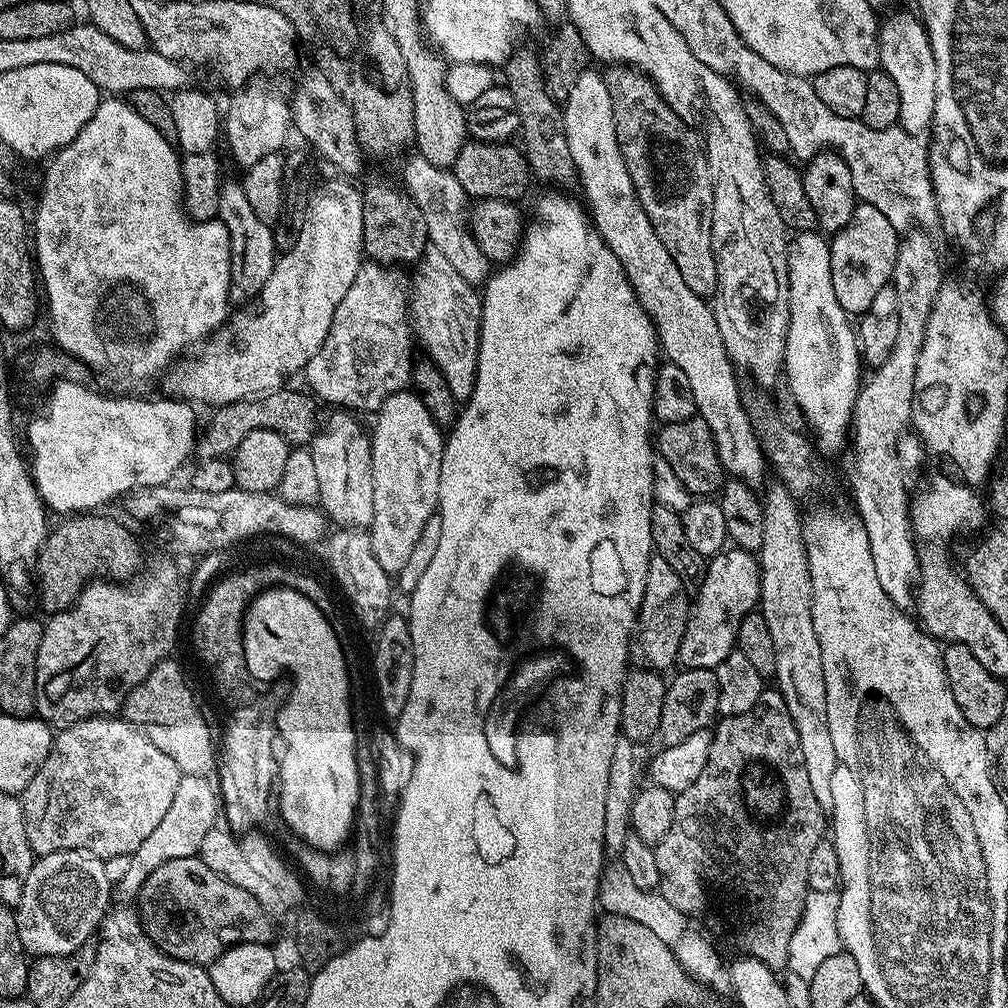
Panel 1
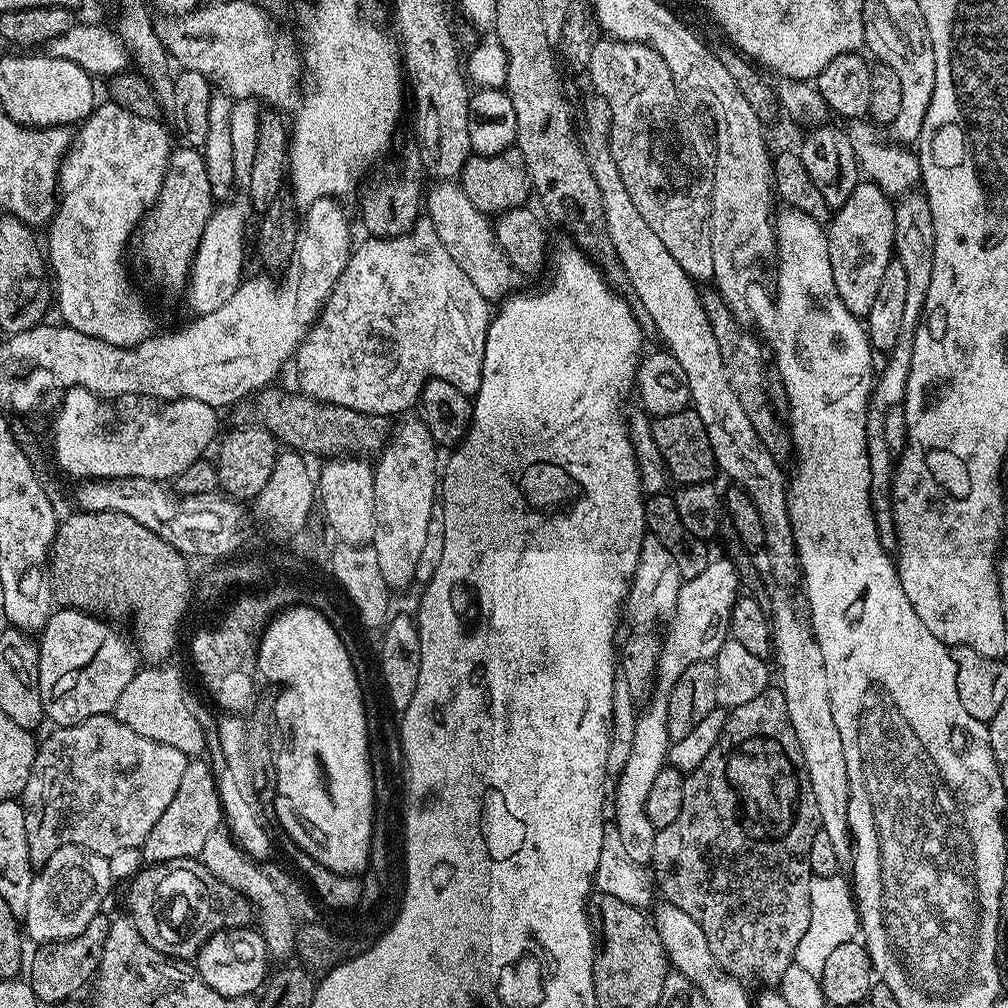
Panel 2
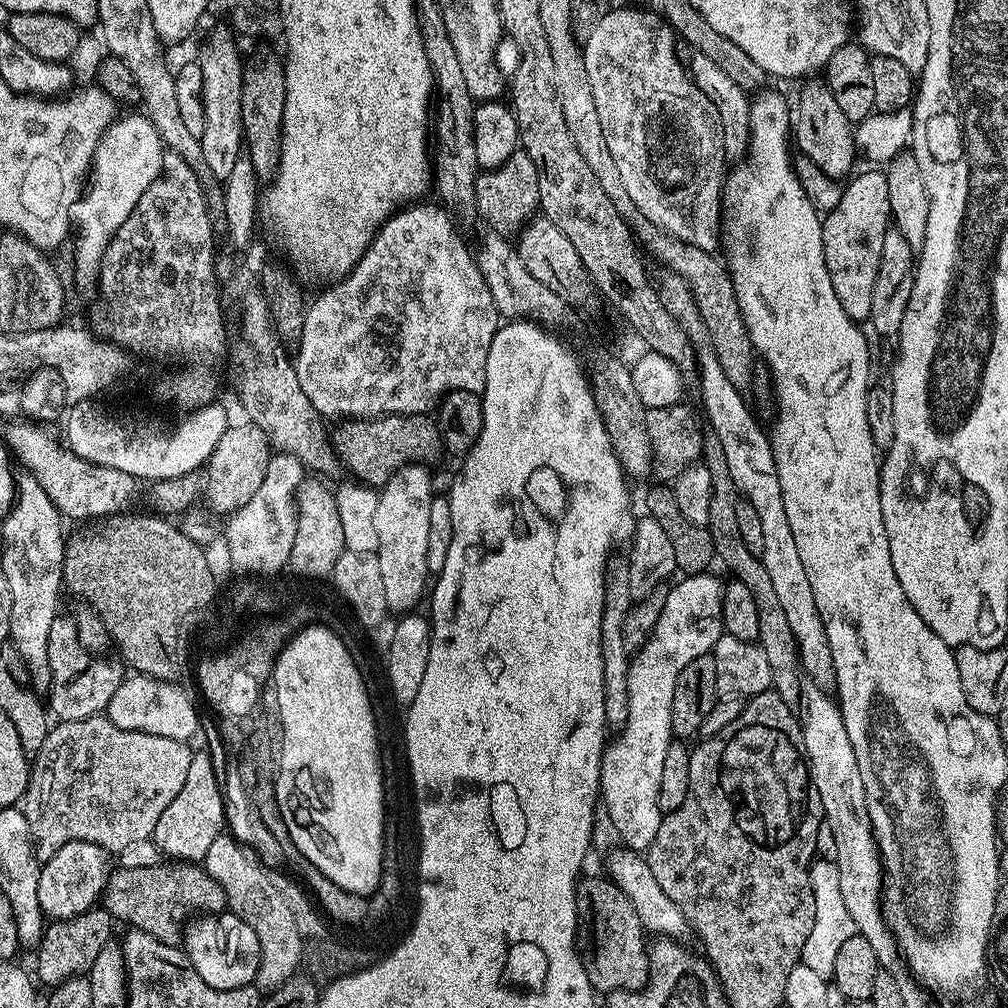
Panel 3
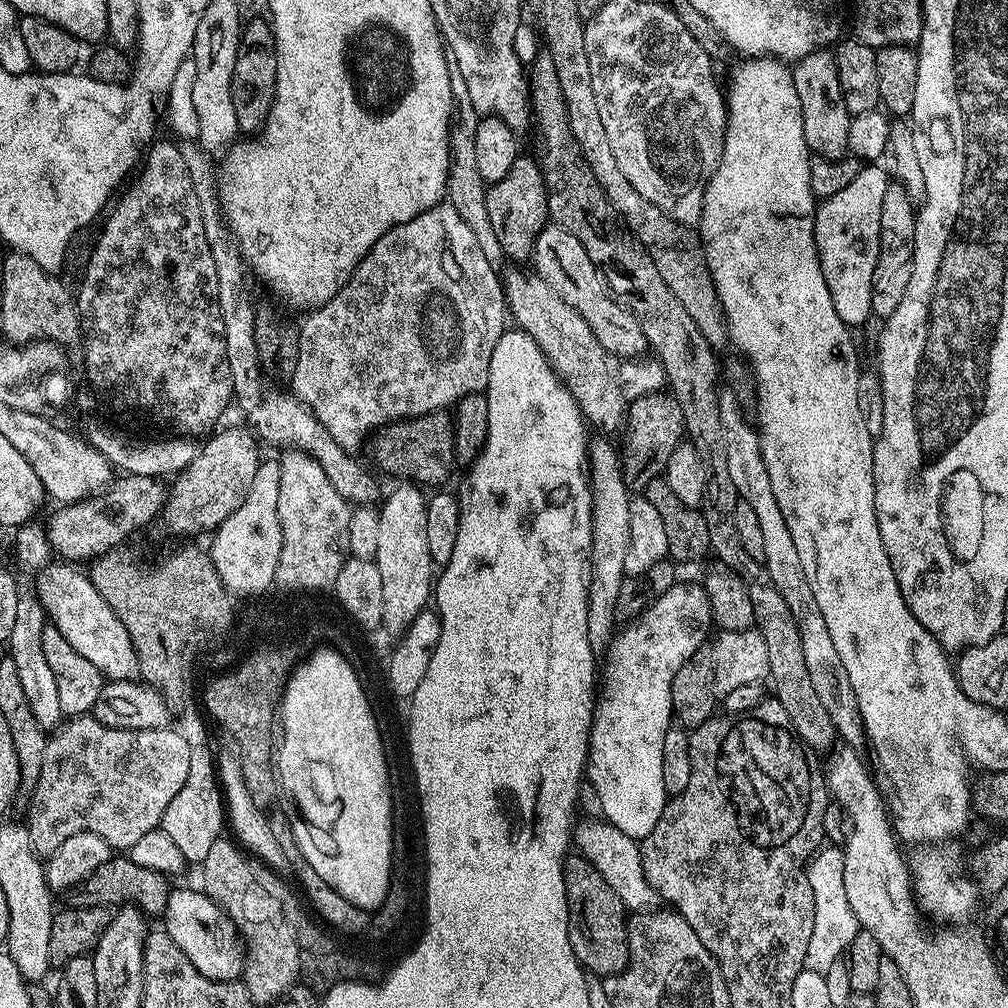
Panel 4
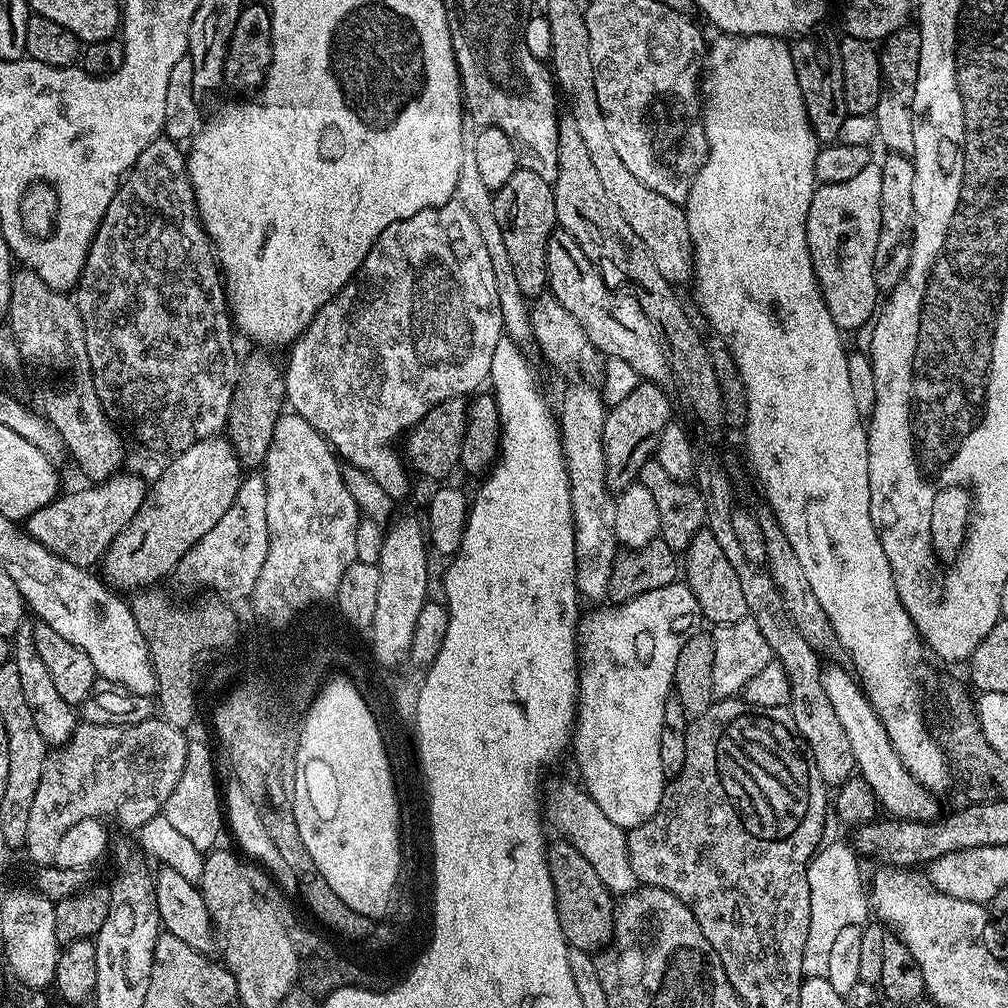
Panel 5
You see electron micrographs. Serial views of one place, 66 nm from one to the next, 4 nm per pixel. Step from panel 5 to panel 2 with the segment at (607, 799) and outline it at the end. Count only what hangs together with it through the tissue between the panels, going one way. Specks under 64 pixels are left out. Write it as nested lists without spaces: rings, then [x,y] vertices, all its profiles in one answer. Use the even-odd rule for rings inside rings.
[[[713,559],[706,566],[706,570],[702,570],[702,574],[681,583],[676,613],[667,625],[668,637],[667,634],[663,637],[660,657],[657,660],[655,691],[660,693],[660,696],[659,694],[653,695],[647,701],[648,713],[645,716],[644,713],[637,715],[637,729],[634,731],[634,746],[631,747],[630,758],[626,761],[624,772],[615,777],[614,780],[614,784],[616,784],[616,815],[614,815],[614,821],[619,833],[622,834],[624,849],[637,866],[651,865],[654,858],[654,838],[658,830],[650,822],[650,818],[646,818],[646,797],[650,795],[650,785],[653,784],[654,778],[658,778],[658,774],[666,767],[668,759],[670,745],[668,731],[666,730],[668,697],[664,694],[674,690],[674,682],[678,682],[680,675],[686,671],[686,666],[694,666],[694,662],[702,662],[703,660],[715,661],[718,650],[722,647],[724,641],[729,639],[730,614],[734,610],[741,592],[740,573],[736,571],[735,563],[731,559]]]

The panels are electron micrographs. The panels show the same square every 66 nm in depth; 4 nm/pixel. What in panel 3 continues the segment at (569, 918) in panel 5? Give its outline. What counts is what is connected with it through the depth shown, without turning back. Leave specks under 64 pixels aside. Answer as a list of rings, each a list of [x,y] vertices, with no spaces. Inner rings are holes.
[[[603,875],[602,877],[586,876],[576,885],[576,915],[579,920],[578,928],[582,933],[582,944],[586,949],[582,956],[586,974],[597,993],[639,992],[648,982],[650,940],[647,940],[649,937],[646,935],[645,926],[638,918],[638,910],[634,910],[634,902],[626,898],[626,894],[612,879],[605,878]]]

